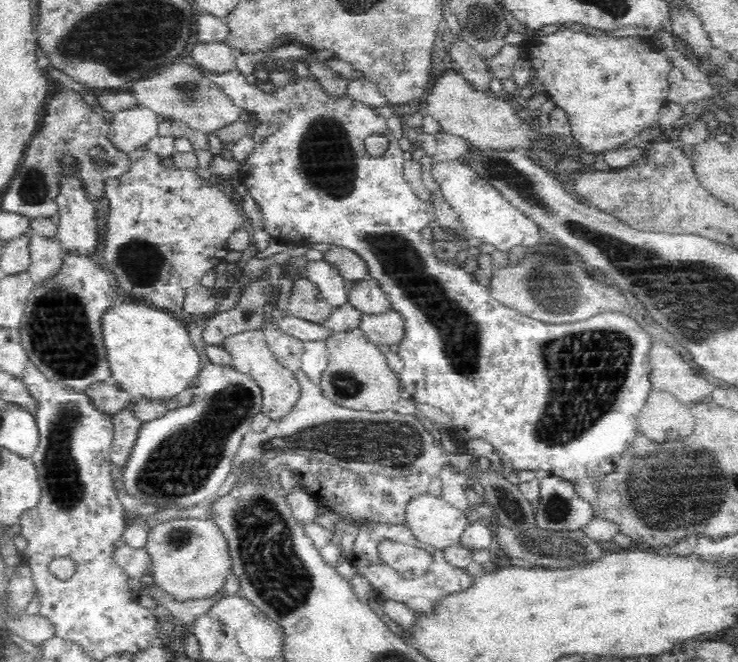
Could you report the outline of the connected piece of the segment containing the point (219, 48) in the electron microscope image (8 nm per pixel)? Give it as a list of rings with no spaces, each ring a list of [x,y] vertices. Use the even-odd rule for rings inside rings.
[[[192,41],[187,53],[190,58],[196,60],[201,70],[208,73],[222,74],[236,66],[236,53],[226,43],[210,42],[202,44]]]

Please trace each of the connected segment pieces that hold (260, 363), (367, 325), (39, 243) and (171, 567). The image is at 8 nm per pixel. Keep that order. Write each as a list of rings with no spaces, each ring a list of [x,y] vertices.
[[[263,329],[233,334],[223,340],[222,346],[228,349],[228,353],[232,356],[231,366],[239,372],[252,376],[260,386],[263,393],[262,414],[266,414],[271,421],[278,421],[295,408],[296,402],[300,400],[301,385],[298,383],[295,372],[288,370],[274,357],[272,350],[268,347]]]
[[[391,308],[388,312],[363,314],[358,329],[372,344],[390,346],[402,343],[406,325],[404,315]]]
[[[31,232],[29,255],[31,261],[27,271],[34,284],[39,285],[43,280],[50,279],[60,270],[64,251],[57,236],[45,237]]]
[[[180,518],[153,525],[146,549],[152,559],[150,573],[156,586],[182,602],[220,597],[226,578],[232,574],[228,539],[214,519]]]

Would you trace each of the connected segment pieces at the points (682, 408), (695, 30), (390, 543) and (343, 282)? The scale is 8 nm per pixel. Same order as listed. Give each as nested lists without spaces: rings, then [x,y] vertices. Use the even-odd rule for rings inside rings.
[[[653,389],[637,420],[639,433],[658,444],[686,439],[695,426],[691,405],[682,404],[668,392]]]
[[[682,8],[672,16],[672,31],[680,35],[695,56],[704,56],[713,48],[713,44],[702,28],[700,19],[688,8]]]
[[[392,539],[377,544],[380,560],[409,580],[425,574],[434,565],[433,553]]]
[[[324,258],[319,261],[310,261],[303,273],[318,285],[321,295],[334,308],[349,303],[350,283],[340,274],[335,265],[330,264]]]

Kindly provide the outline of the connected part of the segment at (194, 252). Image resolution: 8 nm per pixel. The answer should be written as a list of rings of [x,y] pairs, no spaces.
[[[140,147],[130,154],[131,166],[122,176],[105,180],[105,196],[109,200],[104,258],[107,270],[121,292],[136,296],[148,307],[177,315],[183,311],[186,289],[200,284],[208,270],[222,263],[231,250],[228,238],[243,232],[247,219],[238,212],[237,200],[214,180],[204,180],[188,168],[173,168],[152,151]]]

